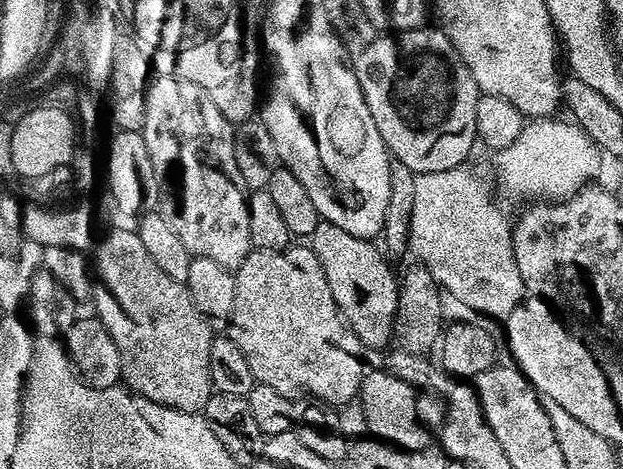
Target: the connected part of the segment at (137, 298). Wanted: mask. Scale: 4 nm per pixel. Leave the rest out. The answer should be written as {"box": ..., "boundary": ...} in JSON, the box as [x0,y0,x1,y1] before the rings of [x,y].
{"box":[91,227,215,413],"boundary":[[[117,227],[114,231],[107,232],[102,239],[100,236],[96,240],[93,253],[94,255],[91,255],[91,263],[95,268],[95,275],[99,280],[99,286],[93,292],[91,303],[92,306],[97,306],[97,311],[95,311],[96,318],[100,319],[101,324],[107,329],[107,333],[111,335],[111,341],[115,343],[115,349],[119,351],[121,383],[128,387],[130,391],[135,392],[136,395],[147,397],[147,401],[155,401],[164,407],[179,409],[180,411],[192,411],[194,413],[204,412],[207,401],[214,392],[213,382],[207,369],[207,357],[211,353],[211,341],[215,338],[215,335],[211,330],[211,325],[191,305],[189,291],[185,288],[185,284],[179,281],[171,281],[171,277],[167,277],[167,273],[163,273],[163,269],[159,269],[159,265],[155,265],[155,260],[147,254],[147,248],[144,247],[143,241],[139,241],[136,230],[129,228],[128,231],[125,227]]]}

